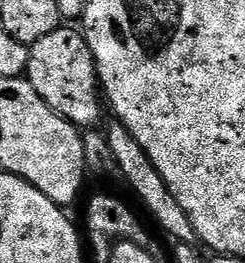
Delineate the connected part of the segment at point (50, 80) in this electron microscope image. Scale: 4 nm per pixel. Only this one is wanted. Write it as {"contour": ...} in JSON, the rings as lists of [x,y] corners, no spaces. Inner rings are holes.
{"contour":[[[59,26],[52,34],[45,35],[36,43],[30,45],[30,61],[26,67],[26,76],[30,84],[44,98],[46,105],[56,114],[60,114],[70,124],[82,130],[90,130],[104,112],[104,100],[100,95],[100,85],[98,83],[98,67],[94,64],[94,56],[87,46],[85,35],[77,29],[72,30],[70,26]]]}

